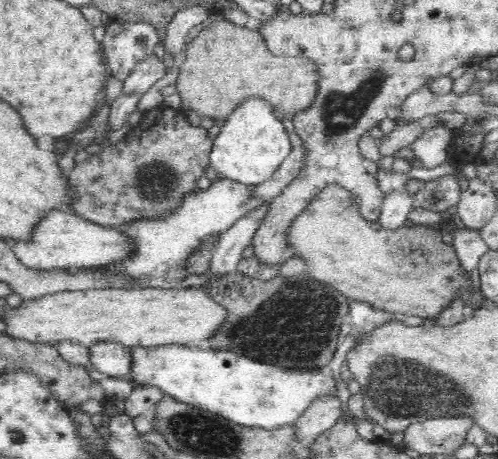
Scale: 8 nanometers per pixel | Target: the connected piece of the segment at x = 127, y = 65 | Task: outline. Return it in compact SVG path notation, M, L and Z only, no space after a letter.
M115 22L104 25L102 53L111 76L121 82L135 68L137 62L144 61L145 55L153 53L160 42L156 27L150 23Z

